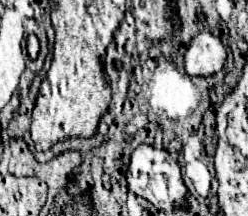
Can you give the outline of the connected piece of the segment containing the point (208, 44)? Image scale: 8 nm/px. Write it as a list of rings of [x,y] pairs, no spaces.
[[[199,33],[185,51],[185,71],[189,75],[207,77],[223,69],[227,51],[219,37],[211,33]]]

